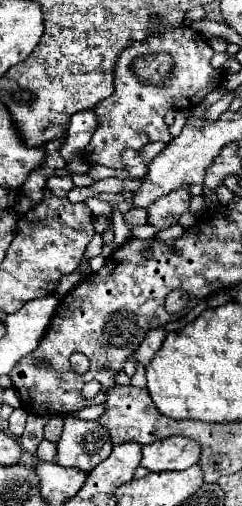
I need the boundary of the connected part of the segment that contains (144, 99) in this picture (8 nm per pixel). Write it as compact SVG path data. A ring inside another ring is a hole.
M179 26L175 30L167 28L161 36L149 36L145 42L135 42L133 46L123 50L115 66L115 92L94 109L100 124L89 146L85 148L83 158L89 160L91 166L103 164L103 166L121 170L123 150L143 148L145 144L151 144L157 140L169 142L171 140L169 128L163 120L165 112L169 108L197 106L205 98L205 94L213 92L223 82L223 74L219 70L213 70L209 64L211 56L213 56L213 50L207 44L207 40L189 26ZM147 52L167 52L175 60L175 68L171 70L171 76L167 78L165 86L141 84L135 72L131 72L131 60L135 60L135 56L145 56Z

